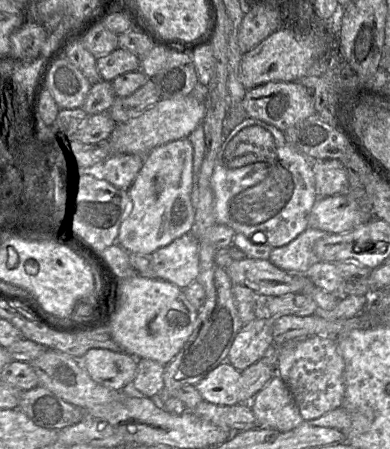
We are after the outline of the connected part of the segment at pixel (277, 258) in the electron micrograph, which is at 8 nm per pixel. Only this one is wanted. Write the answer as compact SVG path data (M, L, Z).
M307 227L288 244L272 248L269 261L288 273L305 274L312 264L320 261L314 255L312 247L325 235L327 233L319 229Z

